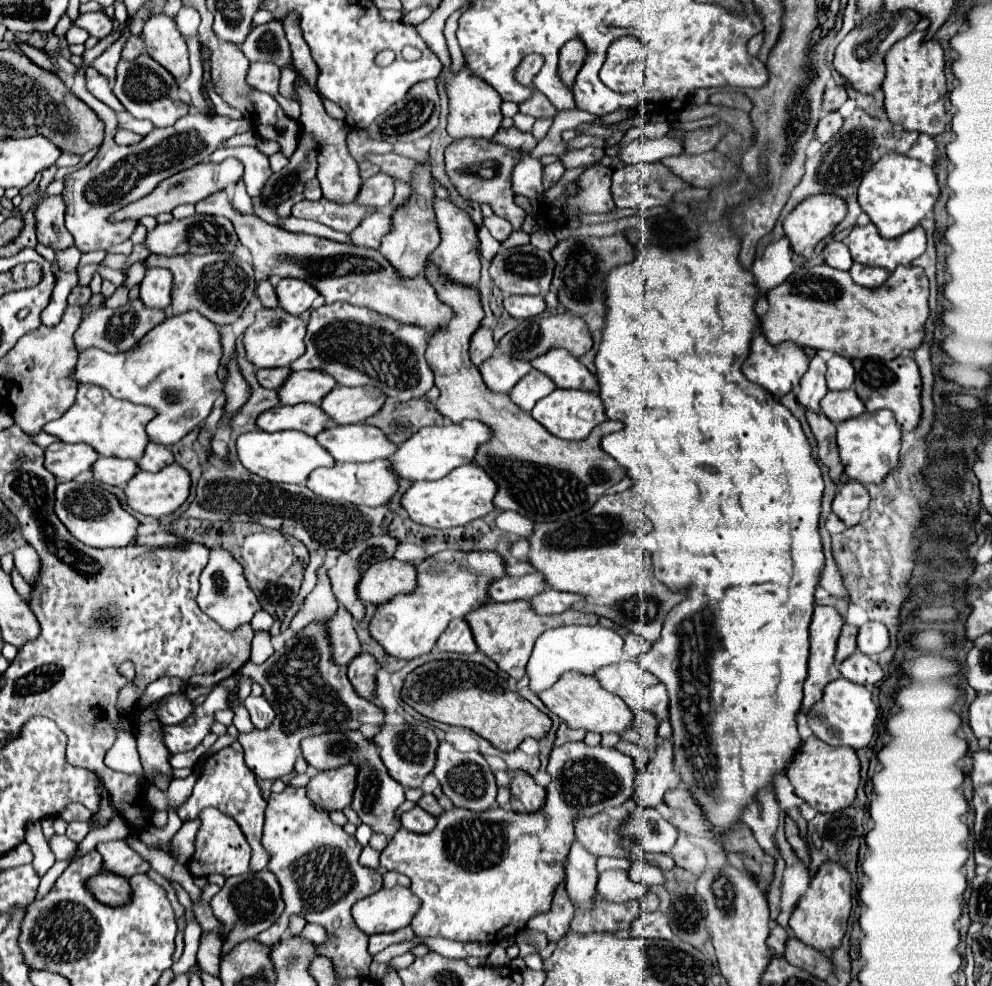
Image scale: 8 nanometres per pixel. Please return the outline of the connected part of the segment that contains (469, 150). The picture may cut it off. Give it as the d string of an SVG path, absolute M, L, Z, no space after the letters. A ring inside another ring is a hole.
M455 140L445 150L445 172L463 198L475 200L479 204L489 204L497 216L509 220L513 228L519 230L521 220L525 220L527 212L513 202L515 192L511 190L511 174L521 158L521 152L515 152L513 148L495 144L491 140Z

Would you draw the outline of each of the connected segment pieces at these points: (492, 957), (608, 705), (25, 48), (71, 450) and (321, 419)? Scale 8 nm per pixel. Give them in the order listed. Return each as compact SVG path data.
M496 945L488 956L486 965L492 968L500 968L509 965L510 962L511 959L507 956L507 952L500 945Z
M565 672L553 688L547 688L539 694L541 702L553 712L557 714L565 724L569 724L571 728L583 728L589 732L617 732L621 734L629 724L631 724L631 712L627 708L627 704L607 692L599 680L595 676L589 674L581 674L581 672Z
M27 43L19 44L20 51L33 62L33 64L37 64L39 68L43 68L43 70L49 70L49 72L55 72L55 66L53 66L53 62L51 62L51 58L43 52L43 50L37 50L37 48L33 48L33 46L29 46Z
M53 442L49 448L45 448L45 468L63 482L89 470L97 458L97 452L93 452L93 448L87 444Z
M295 404L295 406L275 406L265 410L257 418L257 428L265 432L277 430L301 430L309 436L325 430L331 420L317 404Z

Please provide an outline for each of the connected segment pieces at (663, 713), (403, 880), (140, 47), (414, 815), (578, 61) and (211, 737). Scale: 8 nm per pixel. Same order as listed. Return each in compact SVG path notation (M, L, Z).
M663 682L645 690L645 710L657 714L659 720L667 718L667 702L669 698L667 698L667 690Z
M385 872L383 874L383 886L385 888L393 888L393 886L409 886L409 878L399 874L399 872Z
M131 34L131 36L129 36L129 40L127 40L127 42L125 42L125 46L123 46L121 60L131 62L131 60L135 60L135 58L143 56L143 54L145 54L145 42L143 42L143 38L141 38L141 36Z
M413 806L409 812L403 814L403 828L417 834L429 834L435 828L435 824L437 820L419 806Z
M569 40L561 50L559 50L559 76L565 80L567 86L573 86L583 62L587 58L585 44L581 40Z
M207 734L205 740L197 748L193 748L193 750L189 750L185 754L173 754L171 756L171 766L173 768L193 768L197 764L197 760L213 746L215 740L217 740L215 734Z

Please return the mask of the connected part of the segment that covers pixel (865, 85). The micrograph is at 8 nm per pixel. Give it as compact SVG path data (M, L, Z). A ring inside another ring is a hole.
M881 8L879 12L873 12L871 16L867 16L865 20L861 20L859 26L855 26L837 46L835 50L835 60L833 66L835 70L851 82L851 86L859 92L865 94L873 94L885 76L885 64L883 64L883 56L885 52L901 38L905 38L921 20L921 16L917 16L917 12L913 10L901 10L901 12L887 12L885 8ZM877 18L883 18L883 22L877 22Z

